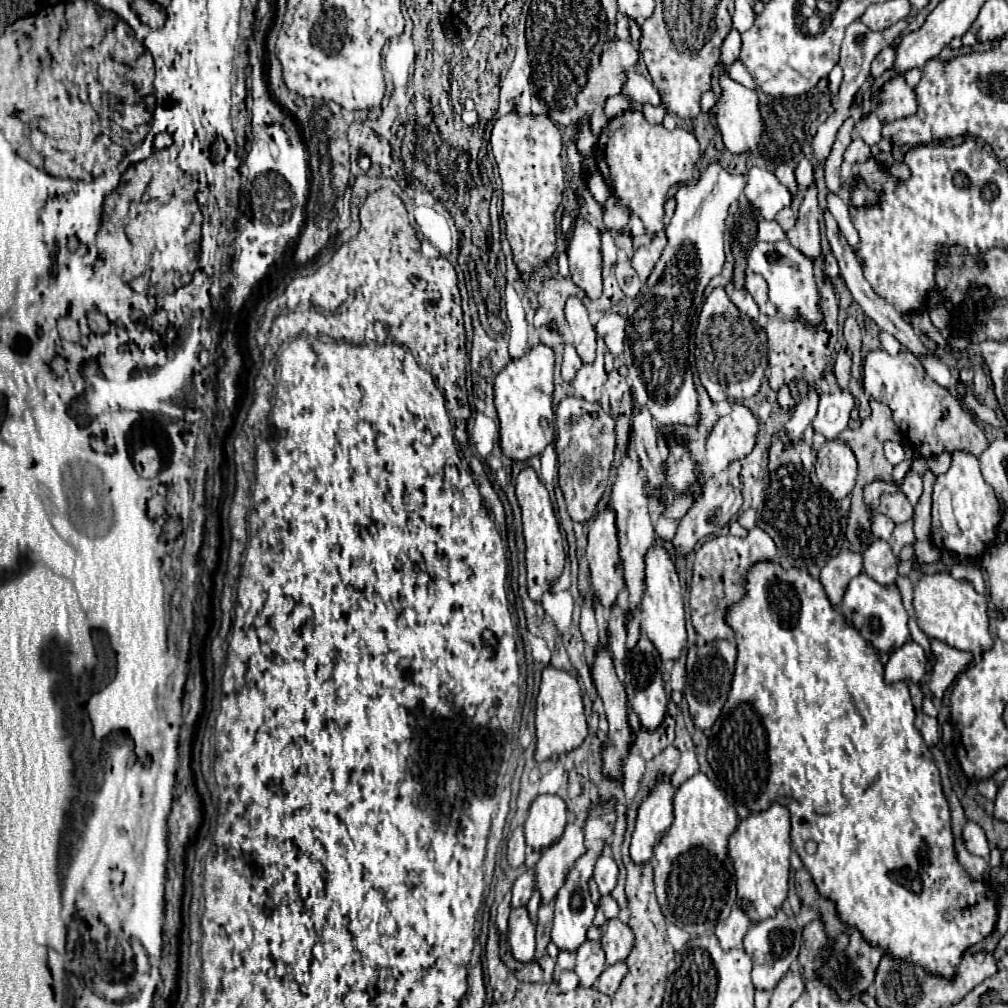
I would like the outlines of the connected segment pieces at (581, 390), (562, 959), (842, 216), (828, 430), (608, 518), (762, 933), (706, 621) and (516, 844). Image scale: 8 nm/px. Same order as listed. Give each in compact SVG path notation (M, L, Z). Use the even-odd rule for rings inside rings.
M600 343L598 351L596 351L596 361L594 363L586 363L578 369L572 387L574 387L574 395L588 399L588 401L600 401L600 391L602 385L606 381L606 371L604 371L604 351L606 345Z
M560 951L560 955L558 955L558 961L556 961L556 979L558 979L558 975L564 971L564 969L572 969L574 967L574 955L570 955L570 953L566 953L566 951Z
M828 193L828 209L830 209L832 217L838 221L838 227L840 227L840 231L846 235L850 247L856 251L856 231L854 231L854 227L852 227L850 215L848 215L848 205L842 201L840 195Z
M834 385L828 393L820 395L818 415L814 419L814 431L822 433L828 439L838 437L848 427L852 409L854 409L854 395Z
M606 507L602 513L596 515L590 531L588 531L588 547L586 557L590 565L590 579L592 587L602 603L602 607L610 609L618 597L618 593L626 587L624 583L624 567L620 557L620 543L618 543L618 527L616 527L616 511L612 507Z
M782 909L776 911L774 917L766 921L752 923L744 937L744 951L752 959L752 983L756 989L772 989L792 967L792 963L798 959L802 947L802 929L796 923L796 917L792 913L784 913Z
M760 527L750 529L748 537L744 539L734 535L714 537L696 551L694 577L690 583L690 615L692 625L702 641L710 643L716 639L734 639L732 629L724 623L724 609L744 595L744 575L748 567L764 559L776 559L776 545L772 543L770 535L760 531Z
M518 825L508 841L508 861L512 867L520 867L524 865L524 849L526 849L526 843L524 843L524 825Z

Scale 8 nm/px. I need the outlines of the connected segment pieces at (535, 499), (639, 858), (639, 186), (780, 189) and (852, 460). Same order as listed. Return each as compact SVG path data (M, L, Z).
M526 465L518 479L516 479L516 497L522 509L522 523L524 523L524 539L526 539L526 567L528 567L528 595L534 601L542 599L542 593L548 591L554 583L554 579L560 577L566 555L564 555L564 541L558 527L558 519L550 501L550 493L540 481L538 473Z
M660 777L650 789L648 797L642 801L630 845L630 855L634 863L646 863L652 859L654 845L666 835L668 827L672 825L674 795L676 787Z
M626 111L612 117L598 139L596 149L596 165L604 175L606 185L644 221L650 235L664 231L662 217L670 187L694 177L700 159L702 149L690 129L676 127L674 131L668 131L662 125L648 125L638 111Z
M754 167L746 173L746 181L744 195L760 211L759 218L774 220L778 211L792 203L792 193L778 181L774 173Z
M840 441L822 445L816 459L816 475L834 499L844 499L856 481L856 457L852 449Z

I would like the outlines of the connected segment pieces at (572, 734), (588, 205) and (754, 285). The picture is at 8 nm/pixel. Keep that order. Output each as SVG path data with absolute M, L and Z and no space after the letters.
M548 665L542 671L540 693L536 699L536 739L538 739L536 761L546 761L554 755L568 753L580 747L586 735L588 735L588 723L584 715L584 703L578 679L564 669Z
M588 185L582 191L582 203L578 203L578 217L572 241L568 245L568 261L570 261L570 277L572 281L586 291L590 299L598 299L602 295L602 249L600 249L600 233L602 233L602 205L592 197Z
M746 273L746 291L756 299L758 307L760 307L760 313L768 315L768 317L774 317L776 315L776 307L772 307L772 303L768 301L768 285L764 281L762 275L756 275L756 273Z

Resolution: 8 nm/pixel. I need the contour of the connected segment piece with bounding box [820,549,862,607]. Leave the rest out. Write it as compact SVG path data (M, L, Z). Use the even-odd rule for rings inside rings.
M842 549L822 567L820 583L824 585L832 607L840 605L850 579L854 579L860 571L862 571L862 555L850 549Z

